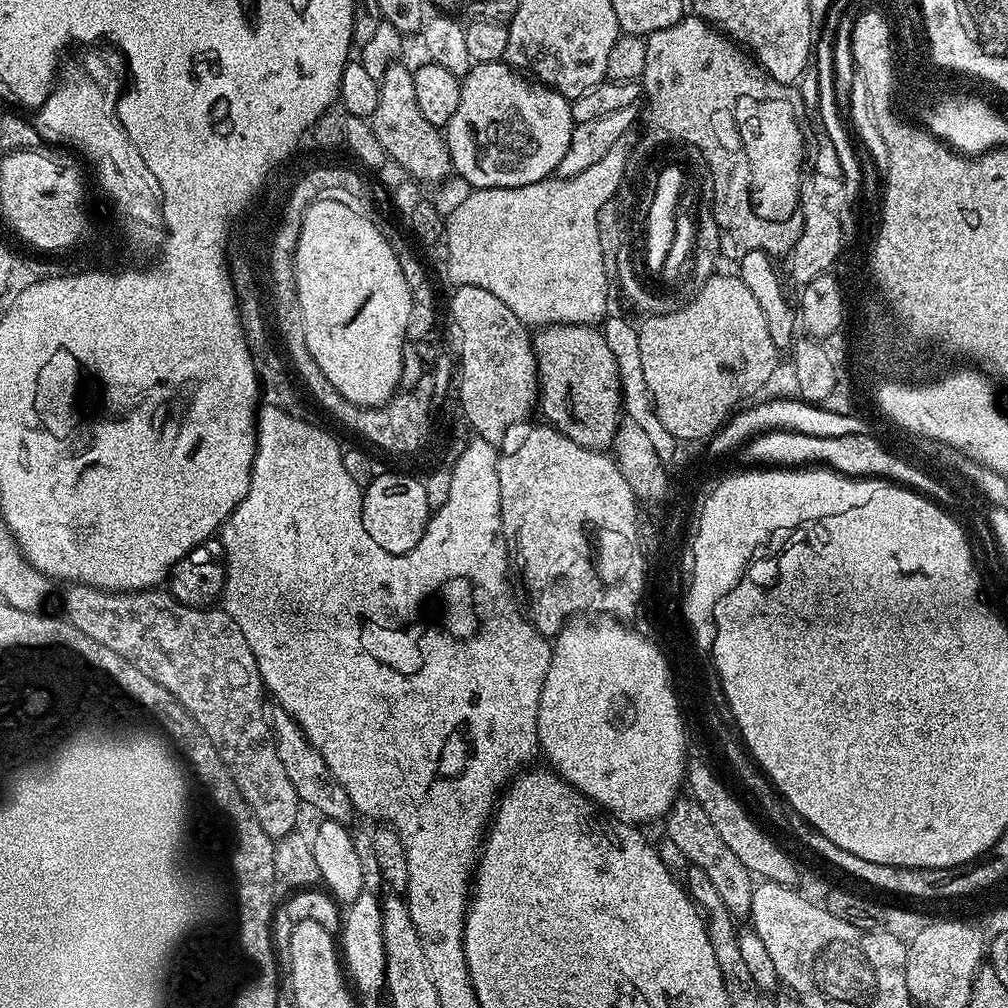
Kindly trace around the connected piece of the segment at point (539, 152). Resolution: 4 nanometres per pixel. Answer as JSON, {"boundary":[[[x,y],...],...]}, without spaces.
{"boundary":[[[504,62],[473,64],[461,79],[460,101],[446,126],[457,177],[473,189],[517,188],[547,180],[570,150],[574,121],[570,101]]]}

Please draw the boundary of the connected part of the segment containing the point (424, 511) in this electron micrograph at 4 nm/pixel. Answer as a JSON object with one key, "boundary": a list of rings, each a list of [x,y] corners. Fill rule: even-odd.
{"boundary":[[[381,471],[363,489],[362,495],[362,526],[366,526],[366,534],[370,534],[382,550],[390,554],[406,554],[418,546],[430,515],[423,479],[415,480],[404,472]]]}

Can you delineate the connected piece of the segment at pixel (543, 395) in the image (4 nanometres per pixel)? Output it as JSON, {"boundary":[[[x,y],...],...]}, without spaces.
{"boundary":[[[549,324],[537,332],[532,336],[532,349],[536,355],[538,408],[544,411],[545,421],[578,446],[611,449],[622,397],[618,362],[606,346],[603,331],[587,324]]]}

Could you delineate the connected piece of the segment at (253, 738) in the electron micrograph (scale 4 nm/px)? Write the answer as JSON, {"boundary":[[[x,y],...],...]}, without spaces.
{"boundary":[[[74,584],[64,596],[64,608],[68,611],[67,623],[73,624],[82,634],[94,638],[114,654],[120,654],[146,677],[170,690],[174,698],[190,713],[194,722],[212,739],[222,762],[234,778],[242,798],[248,803],[252,815],[258,818],[262,830],[273,838],[289,835],[297,827],[302,803],[295,793],[293,783],[286,776],[285,767],[275,749],[273,731],[266,715],[266,689],[260,671],[242,638],[242,630],[220,606],[191,608],[172,597],[171,591],[145,590],[143,592],[105,592],[89,584]]]}

